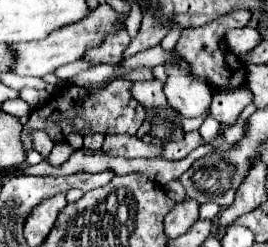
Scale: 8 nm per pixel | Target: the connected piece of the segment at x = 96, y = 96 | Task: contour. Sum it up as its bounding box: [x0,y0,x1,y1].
[22,80,146,152]

